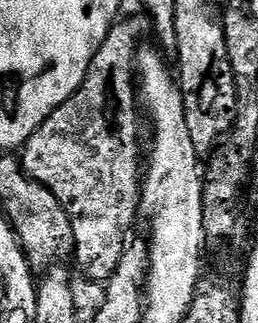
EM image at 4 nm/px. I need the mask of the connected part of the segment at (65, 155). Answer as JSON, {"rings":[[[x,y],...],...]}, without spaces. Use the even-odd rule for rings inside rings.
{"rings":[[[143,17],[128,18],[117,21],[116,25],[110,28],[110,32],[106,36],[106,40],[102,40],[102,44],[98,48],[98,52],[94,52],[94,60],[90,60],[90,68],[86,72],[86,76],[82,80],[82,84],[74,92],[71,102],[64,102],[54,112],[50,112],[50,116],[38,128],[38,132],[34,132],[34,136],[30,136],[30,140],[22,147],[22,161],[25,172],[34,180],[38,180],[38,184],[42,184],[46,188],[50,188],[50,192],[54,192],[54,196],[58,196],[58,200],[62,200],[62,204],[68,209],[68,215],[72,218],[72,227],[74,228],[74,240],[76,241],[76,252],[74,262],[80,265],[80,270],[92,282],[107,283],[116,271],[118,260],[122,260],[124,255],[124,247],[129,241],[128,233],[132,230],[132,225],[136,222],[136,214],[141,213],[140,209],[140,191],[142,189],[142,150],[140,154],[140,114],[142,118],[142,110],[138,105],[138,75],[136,73],[136,52],[140,37],[144,33],[149,33],[150,26]]]}

